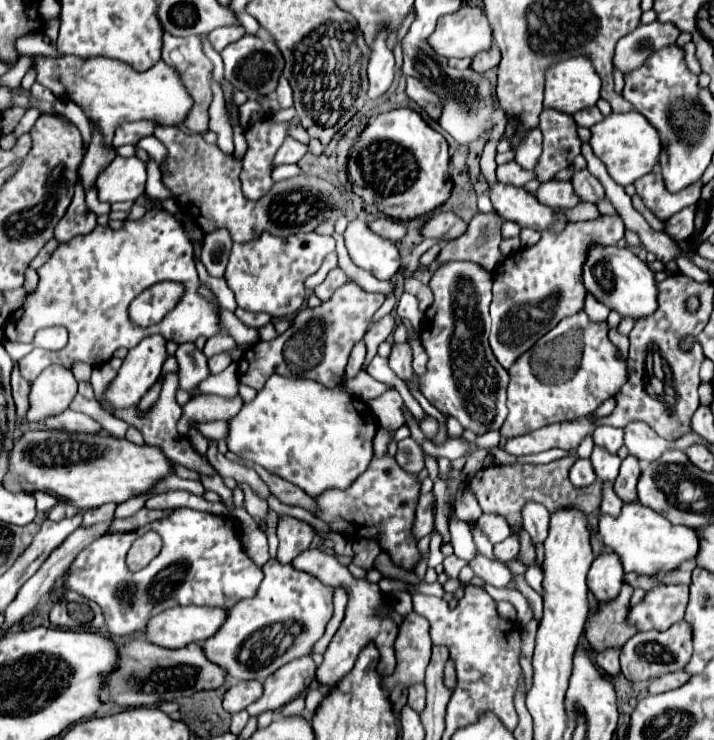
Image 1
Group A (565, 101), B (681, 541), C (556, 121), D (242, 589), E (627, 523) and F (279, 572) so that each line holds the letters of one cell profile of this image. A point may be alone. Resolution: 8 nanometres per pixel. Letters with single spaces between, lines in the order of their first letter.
A
B E
C
D
F

